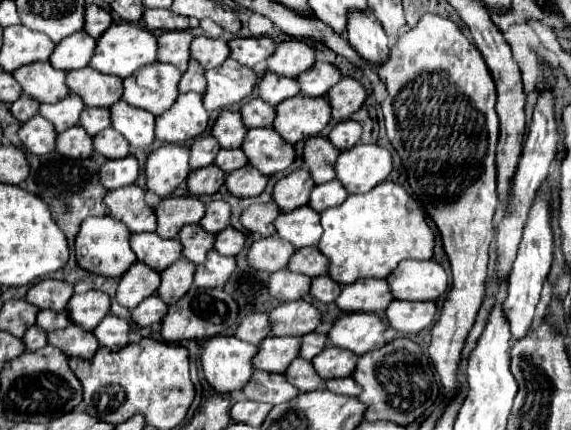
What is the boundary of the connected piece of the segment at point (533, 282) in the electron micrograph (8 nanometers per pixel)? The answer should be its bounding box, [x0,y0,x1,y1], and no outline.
[504,190,554,338]

